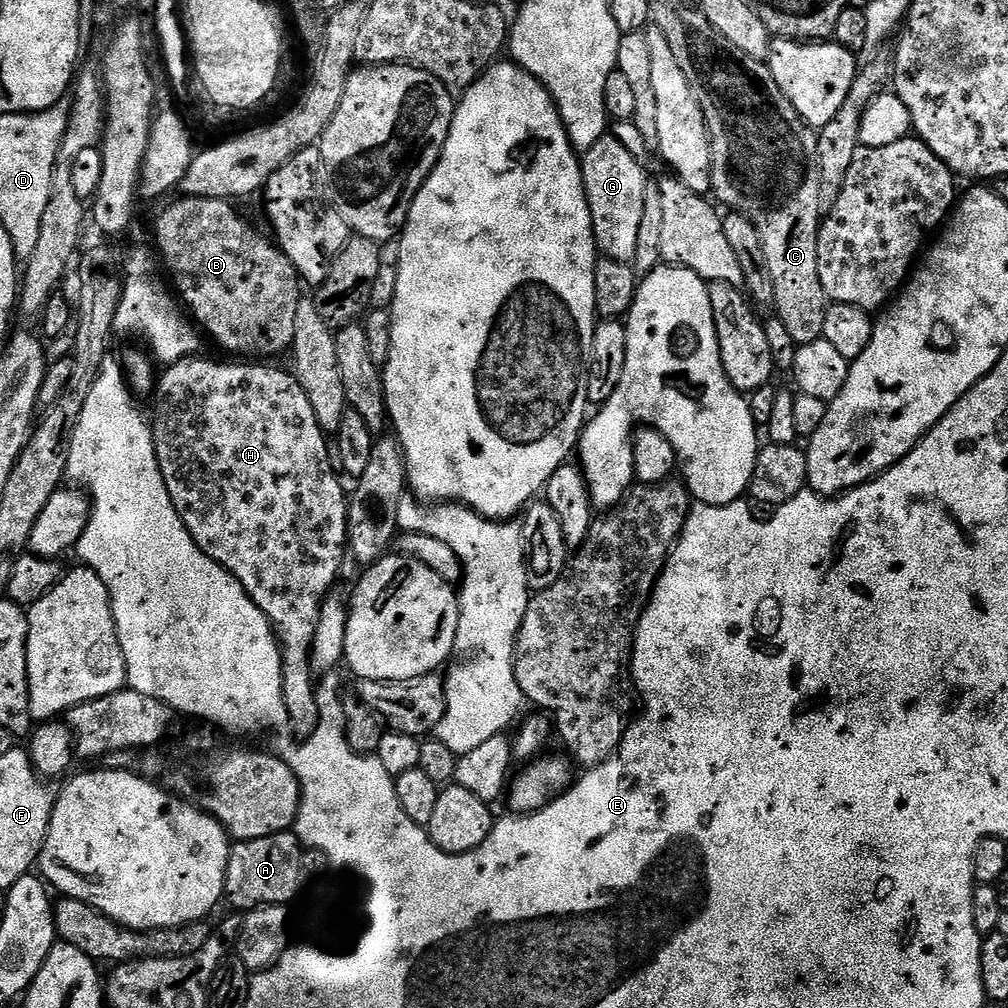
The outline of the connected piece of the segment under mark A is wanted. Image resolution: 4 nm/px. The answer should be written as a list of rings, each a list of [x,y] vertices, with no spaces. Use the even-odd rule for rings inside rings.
[[[292,830],[270,834],[266,838],[254,838],[253,840],[241,840],[233,843],[228,853],[228,865],[224,879],[224,895],[227,903],[232,903],[236,908],[244,908],[243,910],[265,908],[267,904],[291,905],[291,900],[300,892],[300,880],[305,879],[302,870],[304,851],[300,839]]]

